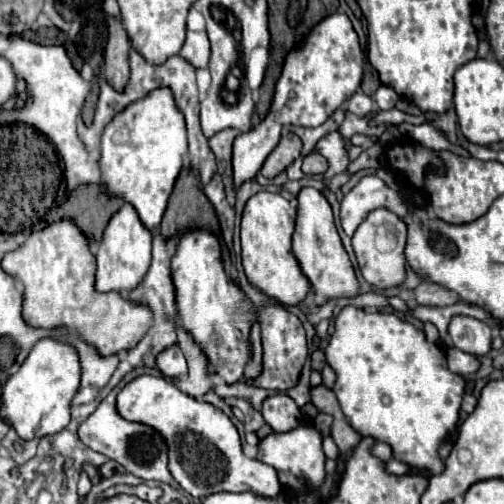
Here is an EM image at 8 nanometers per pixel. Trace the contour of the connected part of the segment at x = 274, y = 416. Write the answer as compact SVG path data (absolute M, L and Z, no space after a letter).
M275 395L265 399L261 413L265 417L265 423L277 433L285 433L301 425L301 411L287 395Z

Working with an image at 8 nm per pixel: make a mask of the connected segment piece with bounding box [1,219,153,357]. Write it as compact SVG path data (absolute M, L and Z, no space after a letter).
M59 221L49 227L45 227L39 233L31 233L27 241L7 253L1 261L1 267L7 275L17 279L23 285L23 319L31 327L41 327L41 329L55 329L55 327L65 327L73 333L79 335L85 343L97 349L101 357L117 355L119 351L129 351L141 341L141 337L147 333L149 325L153 323L153 313L145 309L145 305L133 305L131 301L123 299L119 293L97 293L93 289L95 281L95 257L89 251L89 241L87 237L77 229L73 221Z

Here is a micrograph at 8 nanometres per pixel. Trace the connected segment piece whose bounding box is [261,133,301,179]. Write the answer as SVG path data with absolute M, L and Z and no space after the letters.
M285 133L279 141L279 145L271 151L271 155L265 159L261 173L265 177L275 177L281 171L285 171L297 157L301 155L301 139L295 133Z

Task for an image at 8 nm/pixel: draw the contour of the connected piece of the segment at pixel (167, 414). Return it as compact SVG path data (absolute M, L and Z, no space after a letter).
M141 375L127 383L117 397L119 413L129 421L141 421L157 429L169 445L169 471L175 481L195 499L219 491L251 491L259 497L279 497L277 471L243 455L239 433L231 419L217 407L181 393L169 379Z

